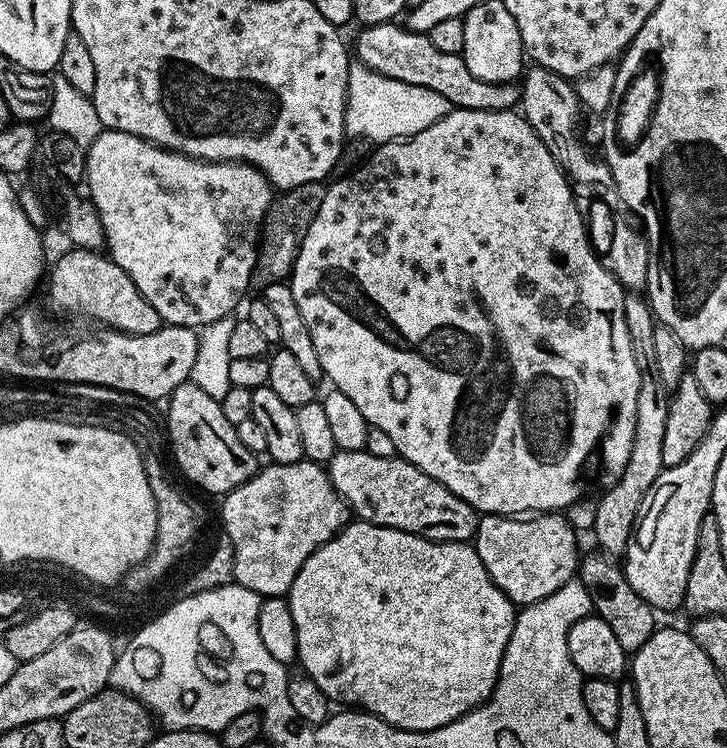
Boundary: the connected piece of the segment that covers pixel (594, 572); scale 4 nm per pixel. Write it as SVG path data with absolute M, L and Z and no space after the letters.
M595 554L579 561L578 576L588 587L592 599L592 610L602 618L602 622L610 625L611 632L616 635L622 650L629 654L636 652L656 633L658 627L658 613L651 608L630 586L623 567L615 559L604 554Z

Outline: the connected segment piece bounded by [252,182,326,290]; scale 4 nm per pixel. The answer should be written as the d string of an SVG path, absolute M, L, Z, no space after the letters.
M306 182L302 186L281 191L273 199L264 215L264 227L260 230L260 247L256 250L256 269L252 272L252 288L263 290L271 284L287 281L292 274L292 267L300 249L302 238L306 238L306 230L310 230L310 222L318 214L322 206L322 198L326 191L321 182Z

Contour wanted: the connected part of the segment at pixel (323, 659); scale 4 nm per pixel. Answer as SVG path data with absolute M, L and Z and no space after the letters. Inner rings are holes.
M353 519L336 537L326 542L298 570L292 588L286 593L288 608L292 611L294 630L297 634L298 664L304 667L303 675L313 680L325 693L329 701L341 700L341 705L355 706L380 720L393 724L407 732L429 732L438 730L468 712L473 712L479 704L492 697L496 689L496 679L502 666L506 646L516 625L517 605L490 578L482 558L478 558L475 547L468 542L445 542L427 540L412 532L387 528L381 524L369 524L367 520Z

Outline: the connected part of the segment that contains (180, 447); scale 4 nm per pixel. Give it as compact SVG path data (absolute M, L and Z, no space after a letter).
M191 382L178 385L171 396L167 397L168 404L168 440L172 443L172 452L176 455L176 464L197 484L208 492L227 494L233 492L242 482L246 482L258 470L257 453L246 450L236 433L235 424L226 422L226 414L222 414L219 400L210 398L206 390L198 390Z

